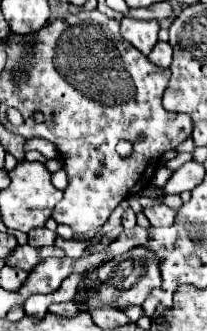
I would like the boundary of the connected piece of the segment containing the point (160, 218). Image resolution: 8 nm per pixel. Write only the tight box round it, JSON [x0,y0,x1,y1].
[143,203,177,227]

